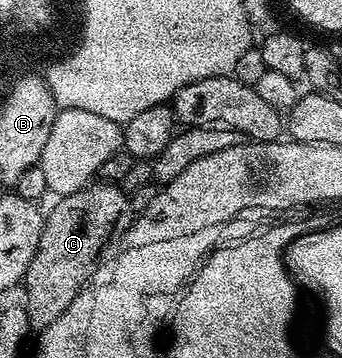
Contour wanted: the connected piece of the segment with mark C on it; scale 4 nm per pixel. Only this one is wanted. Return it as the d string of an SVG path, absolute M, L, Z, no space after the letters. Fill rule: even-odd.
M99 181L83 190L59 197L50 214L48 210L42 223L36 256L32 256L32 264L28 264L24 279L24 309L35 331L41 332L44 327L50 326L52 320L56 320L56 316L60 316L72 300L76 300L92 276L102 251L115 237L119 227L131 221L130 200L131 195L121 185Z

